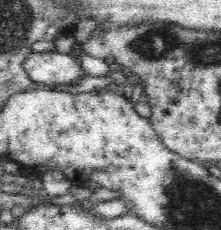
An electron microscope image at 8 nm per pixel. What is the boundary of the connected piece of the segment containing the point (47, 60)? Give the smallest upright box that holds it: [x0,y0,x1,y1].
[23,51,84,84]

